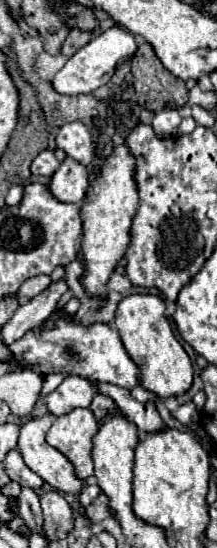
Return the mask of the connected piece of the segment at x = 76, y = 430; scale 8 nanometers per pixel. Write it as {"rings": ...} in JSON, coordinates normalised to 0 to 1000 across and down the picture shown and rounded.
{"rings":[[[327,746],[253,765],[217,790],[217,808],[281,823],[355,859],[355,870],[410,874],[429,867],[429,790],[447,790],[456,768],[419,746]]]}

